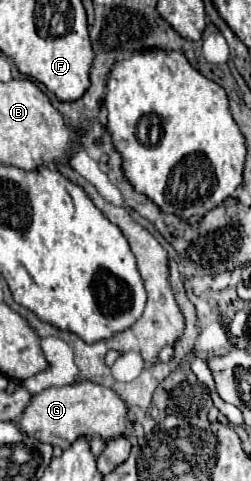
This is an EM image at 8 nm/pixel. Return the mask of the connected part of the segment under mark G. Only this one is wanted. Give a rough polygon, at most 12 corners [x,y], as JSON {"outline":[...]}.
{"outline":[[93,381],[33,395],[23,433],[61,449],[127,435],[125,401]]}

